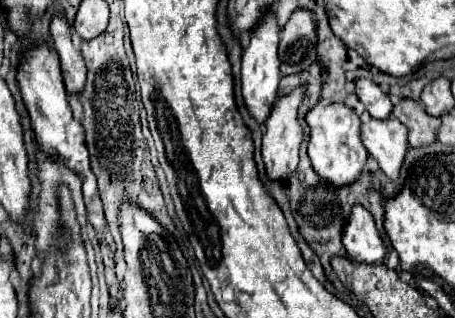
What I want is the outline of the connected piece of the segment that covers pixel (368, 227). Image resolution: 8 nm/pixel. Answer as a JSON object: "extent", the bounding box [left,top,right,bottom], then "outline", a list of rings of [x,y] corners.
{"extent":[342,206,386,264],"outline":[[[354,206],[350,222],[344,228],[342,244],[348,250],[348,256],[366,262],[366,264],[382,264],[386,256],[386,244],[376,228],[374,216],[364,206]]]}

